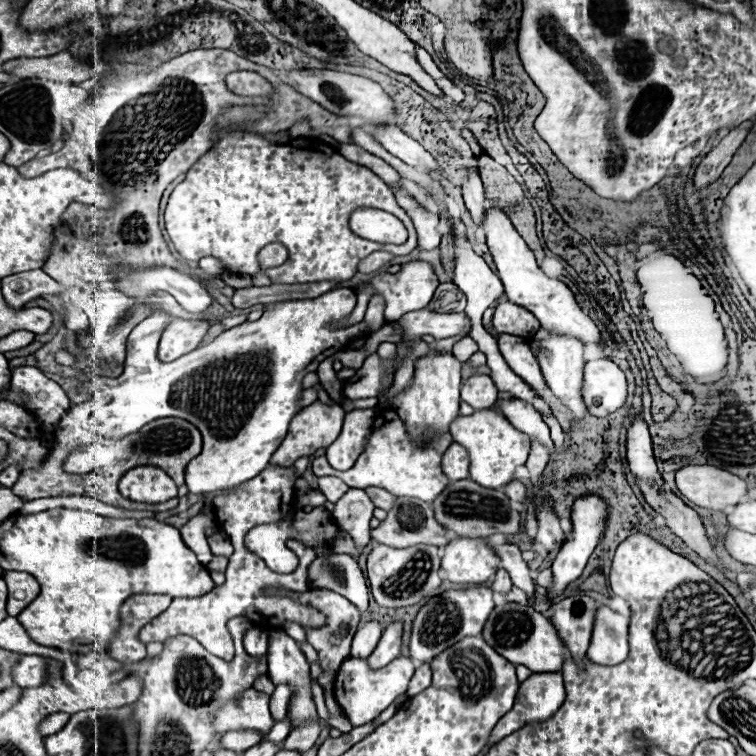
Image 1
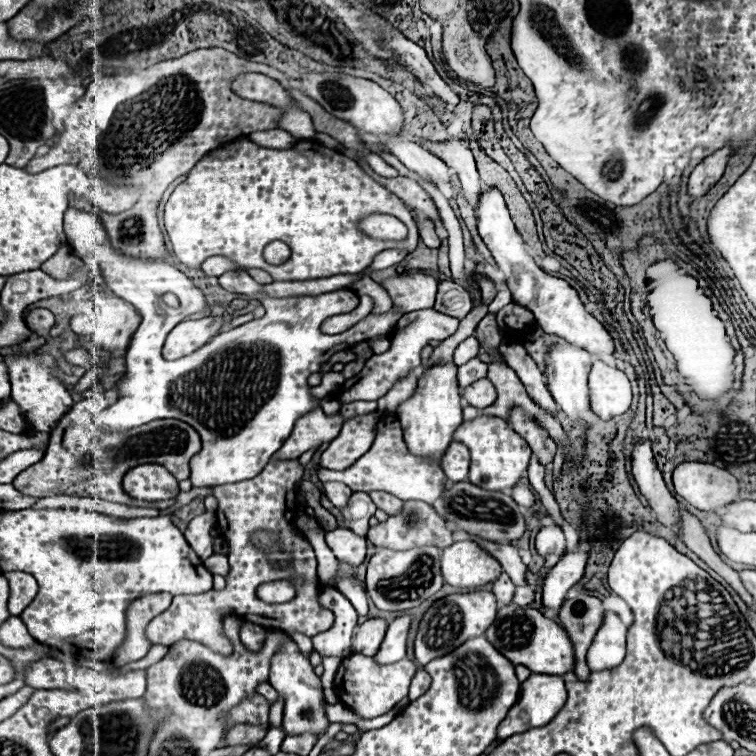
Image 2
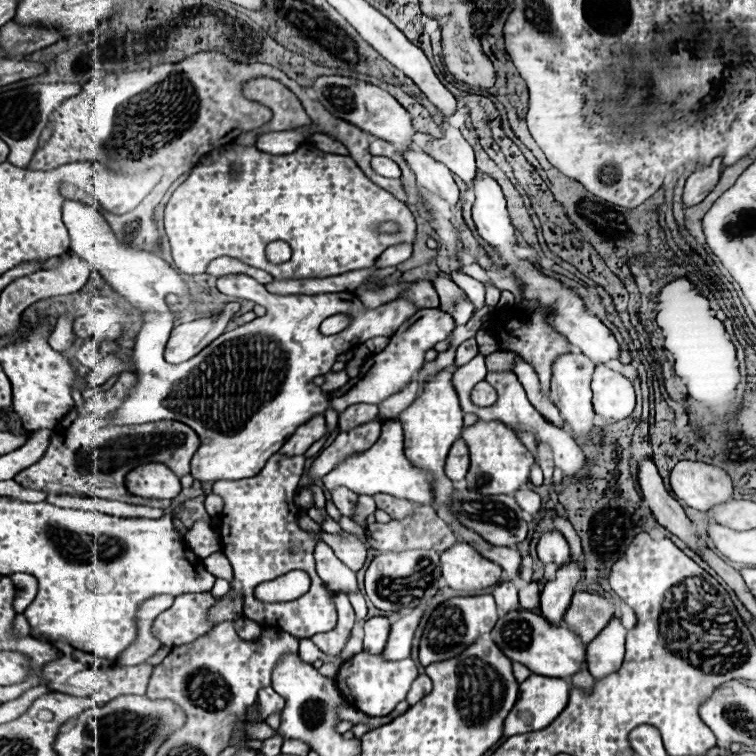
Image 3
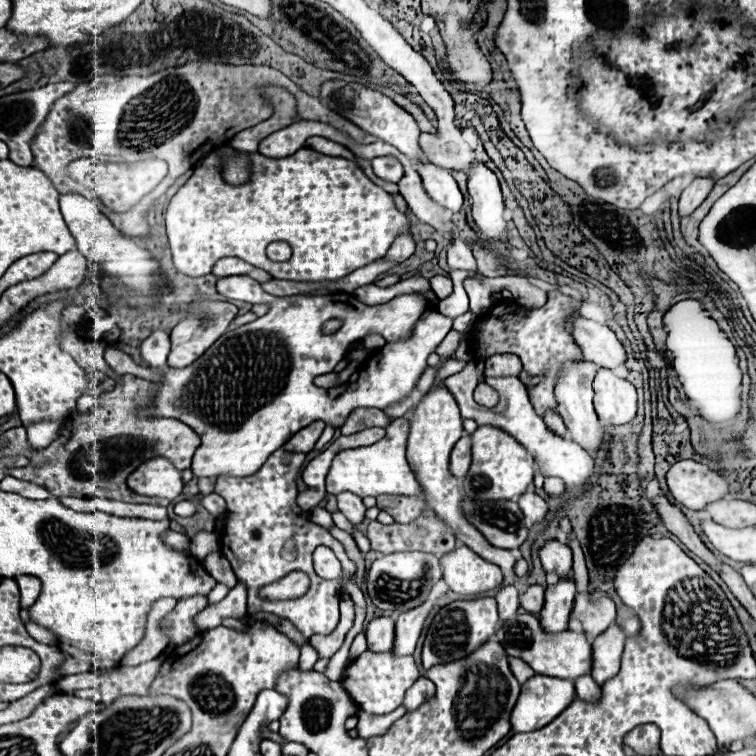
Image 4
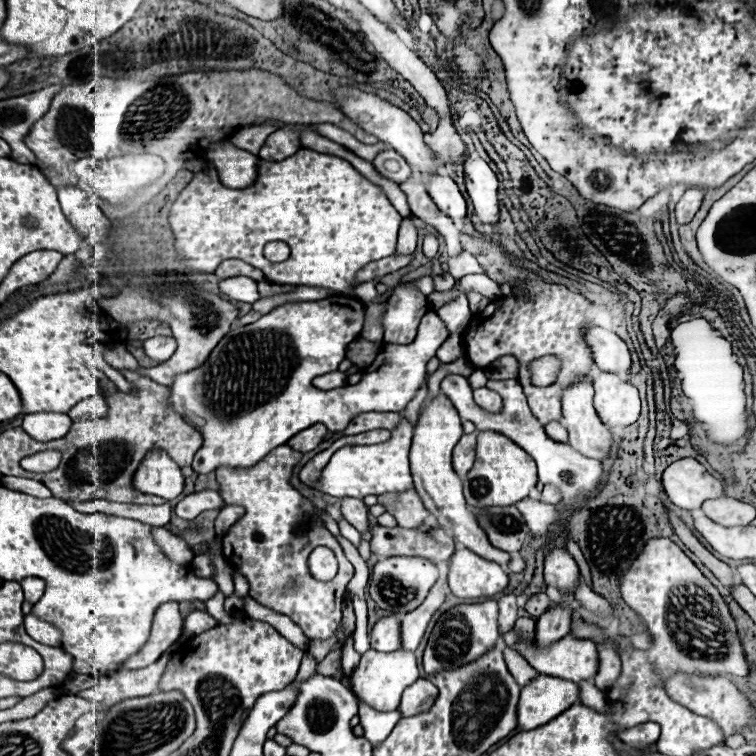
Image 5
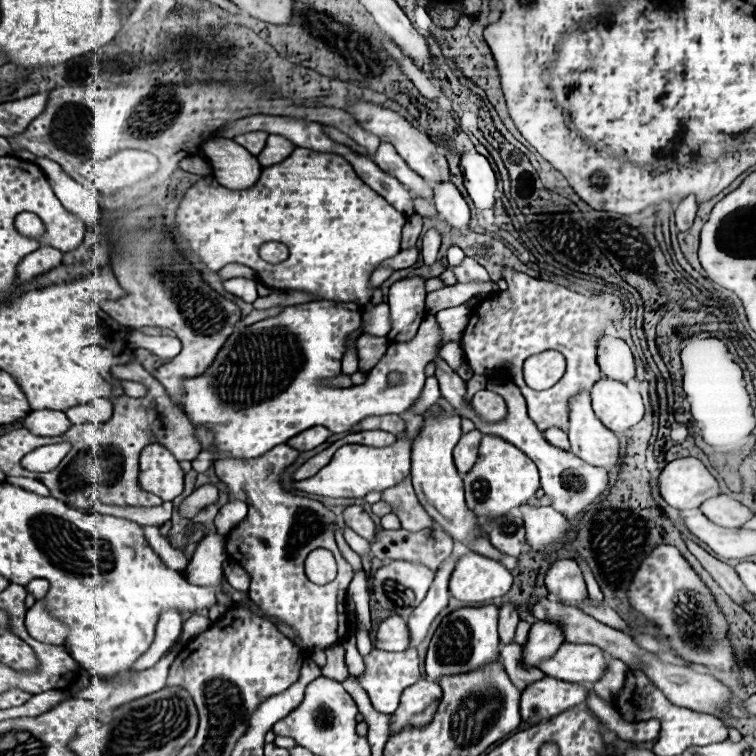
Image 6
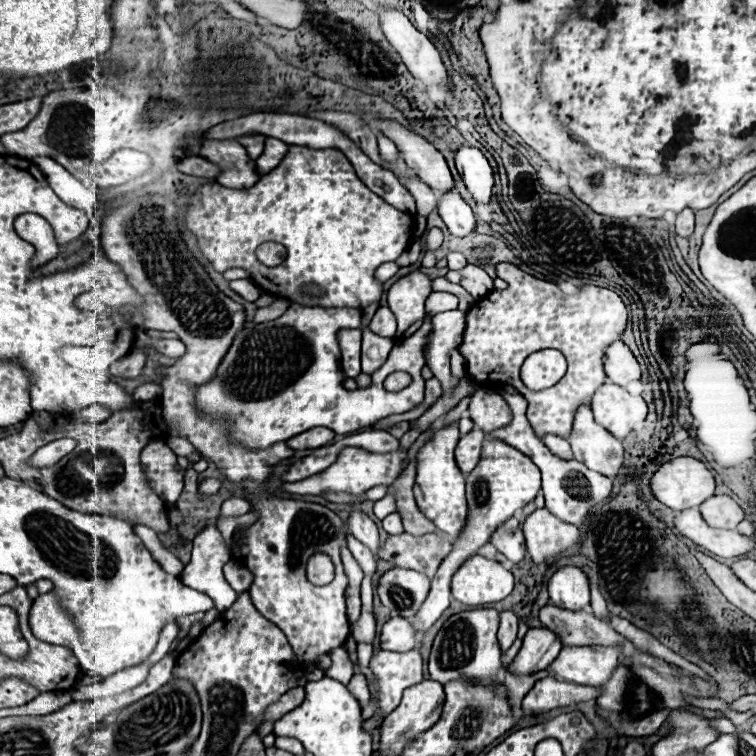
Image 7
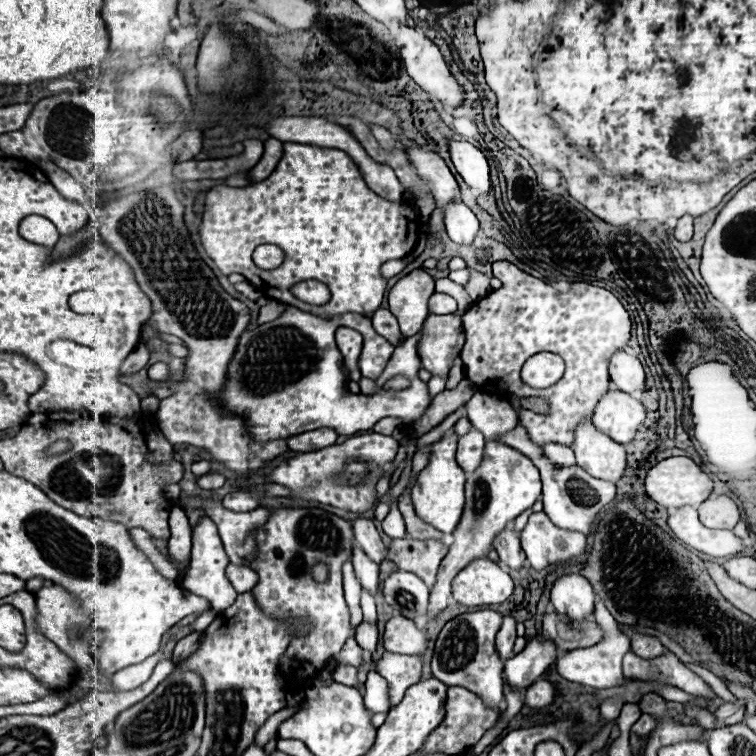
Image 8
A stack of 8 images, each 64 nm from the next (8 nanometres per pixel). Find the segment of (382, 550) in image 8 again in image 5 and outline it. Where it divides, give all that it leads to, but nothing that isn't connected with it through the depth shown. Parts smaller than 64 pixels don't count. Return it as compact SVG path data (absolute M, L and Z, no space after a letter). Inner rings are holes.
M344 498L342 500L342 516L348 524L352 524L358 532L368 532L370 524L368 524L368 508L364 506L362 500L356 498Z

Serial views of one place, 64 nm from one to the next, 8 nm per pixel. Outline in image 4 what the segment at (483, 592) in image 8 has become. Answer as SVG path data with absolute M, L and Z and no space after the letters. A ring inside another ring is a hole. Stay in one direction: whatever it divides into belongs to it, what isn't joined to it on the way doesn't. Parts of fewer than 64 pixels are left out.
M458 546L440 562L444 566L446 584L456 594L482 594L502 586L502 570L468 550L468 546Z

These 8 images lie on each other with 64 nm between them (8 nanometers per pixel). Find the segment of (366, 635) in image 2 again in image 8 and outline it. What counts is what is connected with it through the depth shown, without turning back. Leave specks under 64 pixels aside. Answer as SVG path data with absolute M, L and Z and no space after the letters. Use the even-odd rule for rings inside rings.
M396 614L386 622L384 648L388 652L394 652L394 654L408 654L408 656L418 654L418 656L422 656L428 648L428 636L424 630L420 630L414 624L414 620Z

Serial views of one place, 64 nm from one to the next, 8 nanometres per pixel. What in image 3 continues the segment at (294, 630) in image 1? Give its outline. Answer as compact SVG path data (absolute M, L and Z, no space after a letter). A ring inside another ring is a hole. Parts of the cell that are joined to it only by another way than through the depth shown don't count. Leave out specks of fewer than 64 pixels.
M299 639L299 656L306 664L312 664L314 660L322 660L323 662L332 662L336 660L334 656L328 656L317 649L310 639Z

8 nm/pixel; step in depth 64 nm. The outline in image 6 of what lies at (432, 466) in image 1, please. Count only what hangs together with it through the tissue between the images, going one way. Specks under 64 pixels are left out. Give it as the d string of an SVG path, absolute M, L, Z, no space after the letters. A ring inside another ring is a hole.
M406 432L396 436L396 444L388 448L374 448L359 444L348 444L336 450L332 462L318 474L304 482L294 482L294 490L328 496L328 498L364 498L368 492L382 492L402 482L410 472L410 440Z

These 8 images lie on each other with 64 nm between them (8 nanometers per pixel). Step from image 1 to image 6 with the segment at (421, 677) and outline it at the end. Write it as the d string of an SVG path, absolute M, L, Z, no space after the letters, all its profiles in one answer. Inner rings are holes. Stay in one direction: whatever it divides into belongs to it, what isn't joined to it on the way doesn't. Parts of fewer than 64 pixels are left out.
M420 680L416 686L410 686L402 692L402 700L398 710L390 716L390 736L398 734L406 726L426 726L432 722L438 704L442 698L442 688L438 682Z

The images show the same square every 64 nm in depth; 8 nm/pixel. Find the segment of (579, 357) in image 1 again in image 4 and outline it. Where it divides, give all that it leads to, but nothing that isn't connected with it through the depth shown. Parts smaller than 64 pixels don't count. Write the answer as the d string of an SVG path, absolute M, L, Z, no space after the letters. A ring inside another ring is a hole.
M576 362L576 366L564 366L562 376L560 376L558 382L556 382L558 414L560 414L560 418L564 420L572 442L580 444L580 446L582 446L586 452L590 452L590 454L598 452L600 446L604 444L604 428L600 426L598 416L596 416L594 406L592 406L592 396L594 396L592 380L594 380L594 376L596 376L596 370L598 370L598 366L592 364L592 362Z

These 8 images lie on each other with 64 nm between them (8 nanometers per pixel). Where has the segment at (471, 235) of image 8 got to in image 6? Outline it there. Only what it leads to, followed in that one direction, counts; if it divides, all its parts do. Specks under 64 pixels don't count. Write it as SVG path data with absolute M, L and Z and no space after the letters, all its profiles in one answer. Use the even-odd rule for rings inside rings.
M452 182L434 186L434 204L442 220L446 220L458 232L466 232L470 224L470 208L458 188Z

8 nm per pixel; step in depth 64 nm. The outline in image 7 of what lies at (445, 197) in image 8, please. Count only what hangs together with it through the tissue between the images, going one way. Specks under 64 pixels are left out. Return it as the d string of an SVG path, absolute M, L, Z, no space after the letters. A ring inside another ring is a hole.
M372 120L372 128L388 134L388 138L394 140L398 146L400 156L406 160L406 164L416 172L416 176L428 184L438 196L454 190L454 178L448 170L448 164L444 156L424 138L410 134L408 128L390 122L390 120Z

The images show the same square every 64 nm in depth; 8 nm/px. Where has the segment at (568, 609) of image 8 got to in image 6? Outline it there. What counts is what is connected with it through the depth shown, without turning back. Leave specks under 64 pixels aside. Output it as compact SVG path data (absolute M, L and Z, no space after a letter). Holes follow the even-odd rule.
M556 560L546 574L546 586L550 594L570 606L580 606L588 598L582 570L574 560Z

